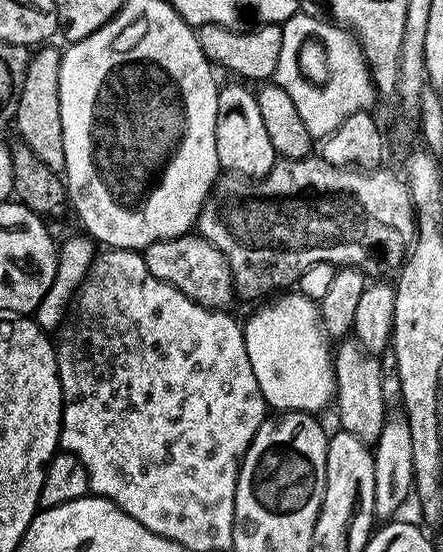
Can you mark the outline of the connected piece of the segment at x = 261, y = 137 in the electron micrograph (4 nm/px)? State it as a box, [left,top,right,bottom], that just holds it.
[217,82,277,178]

